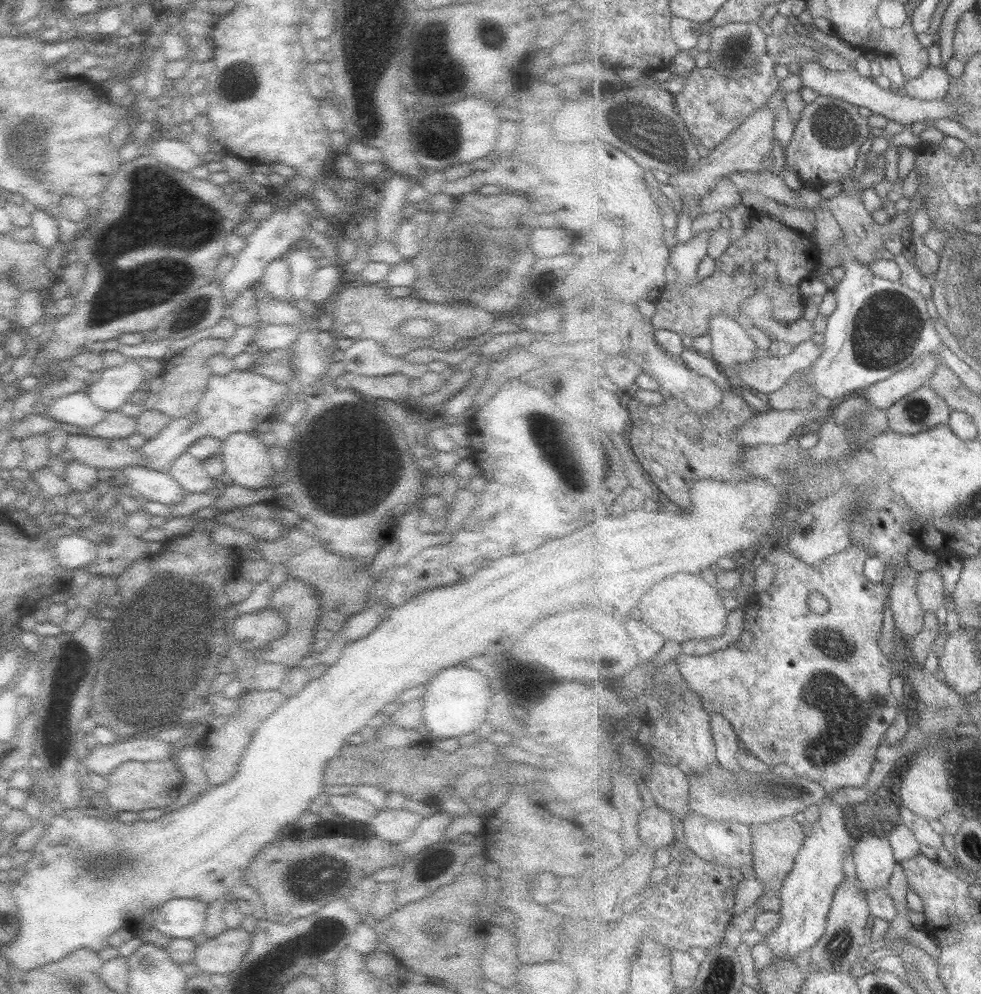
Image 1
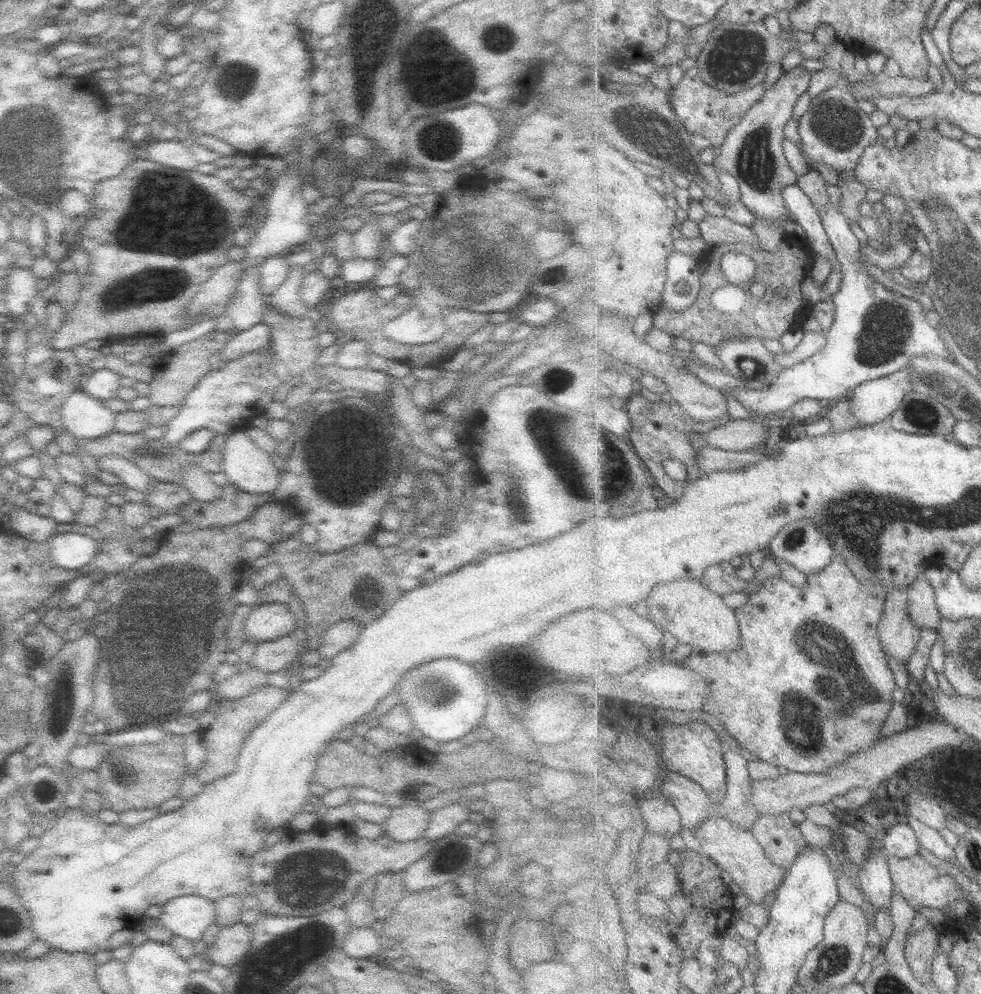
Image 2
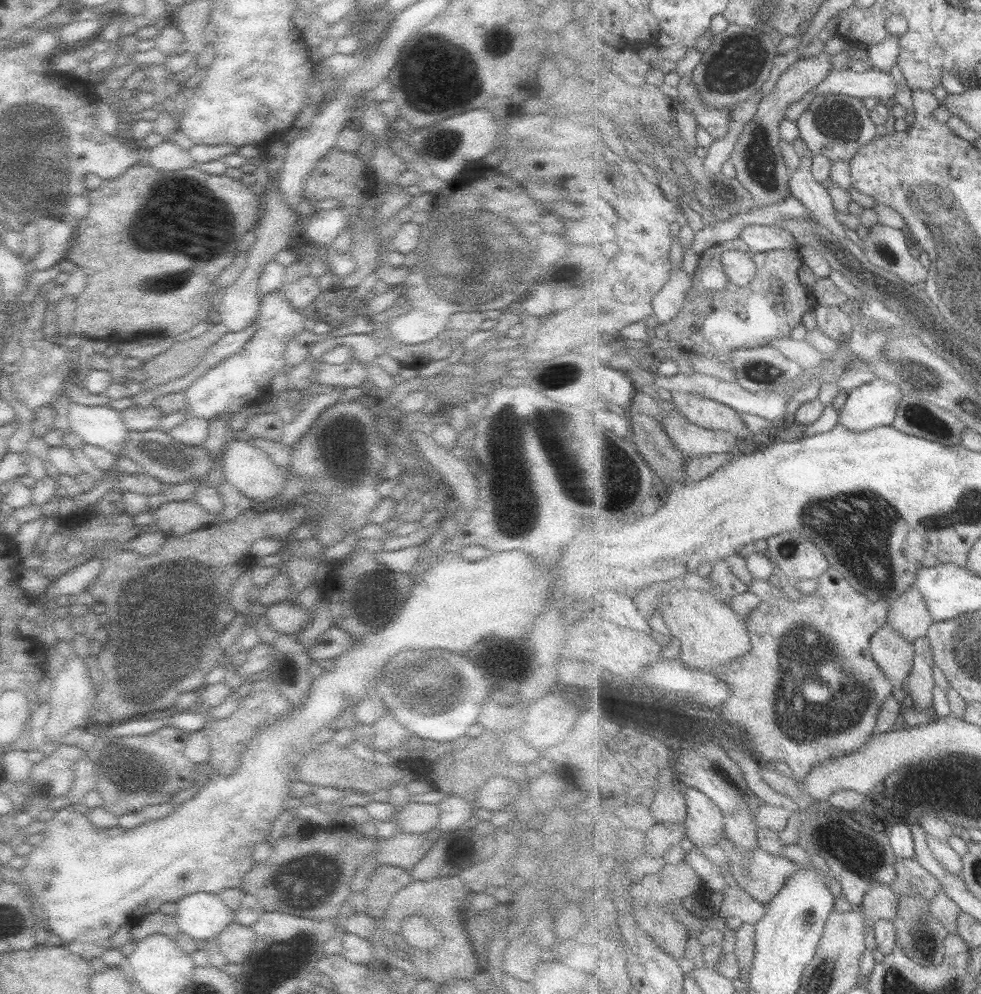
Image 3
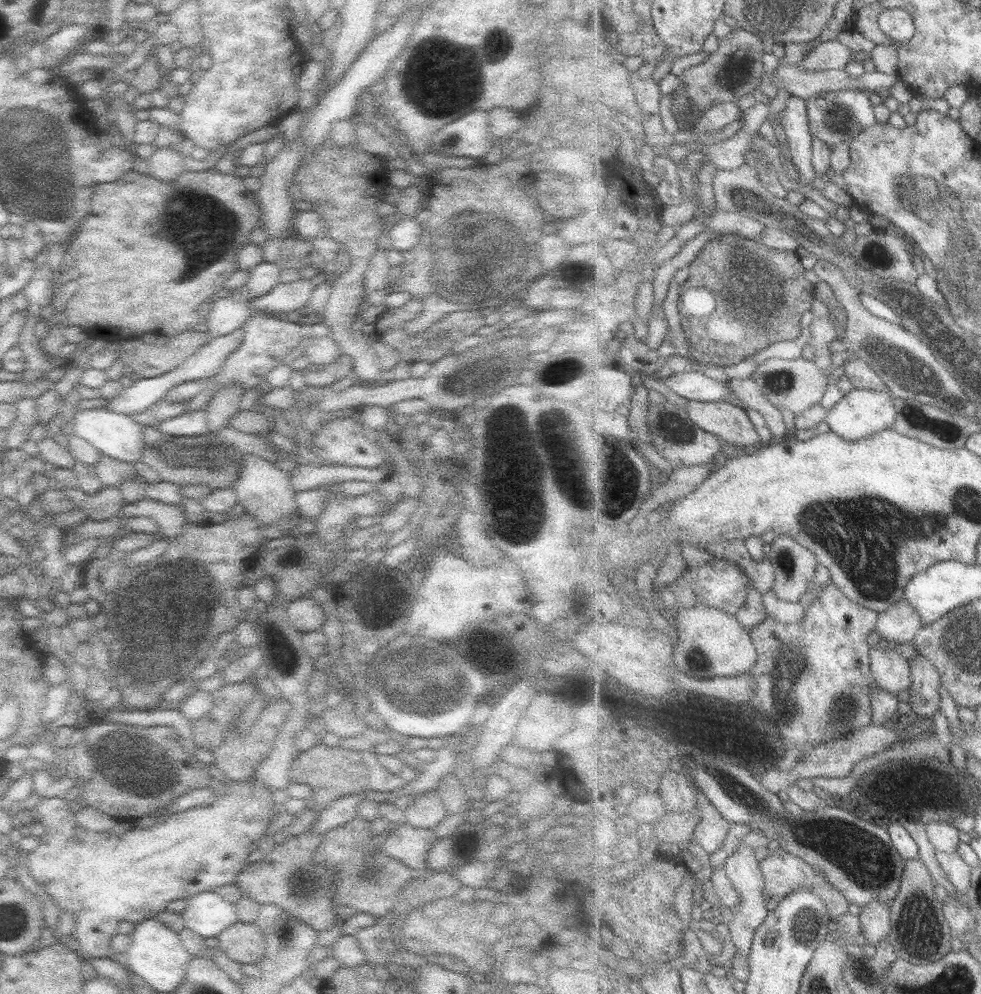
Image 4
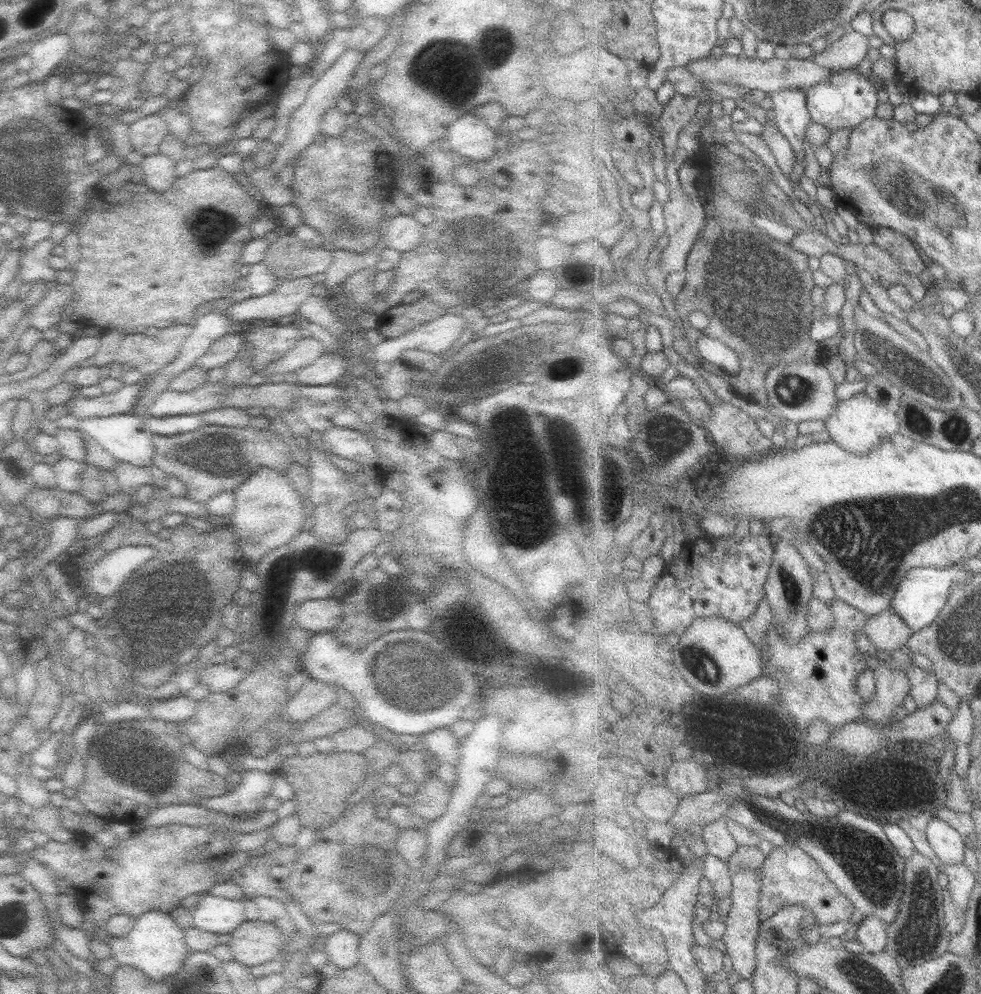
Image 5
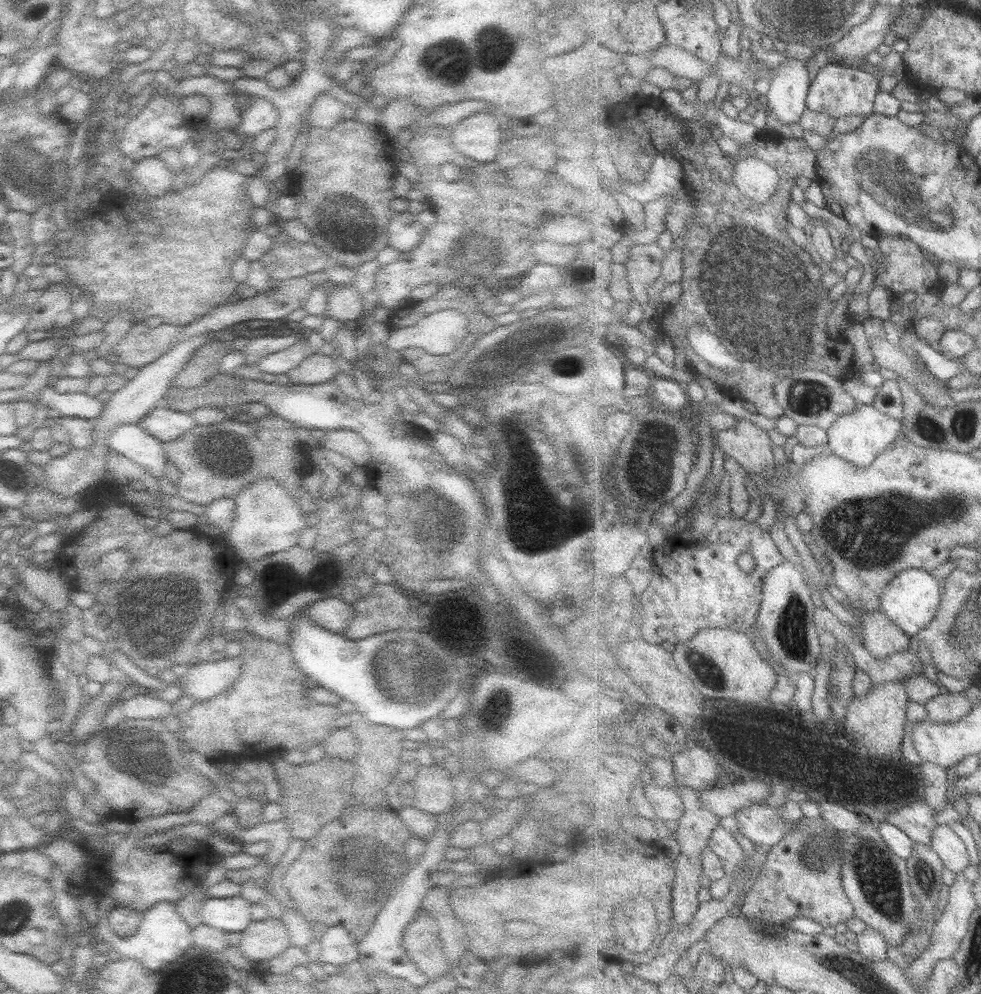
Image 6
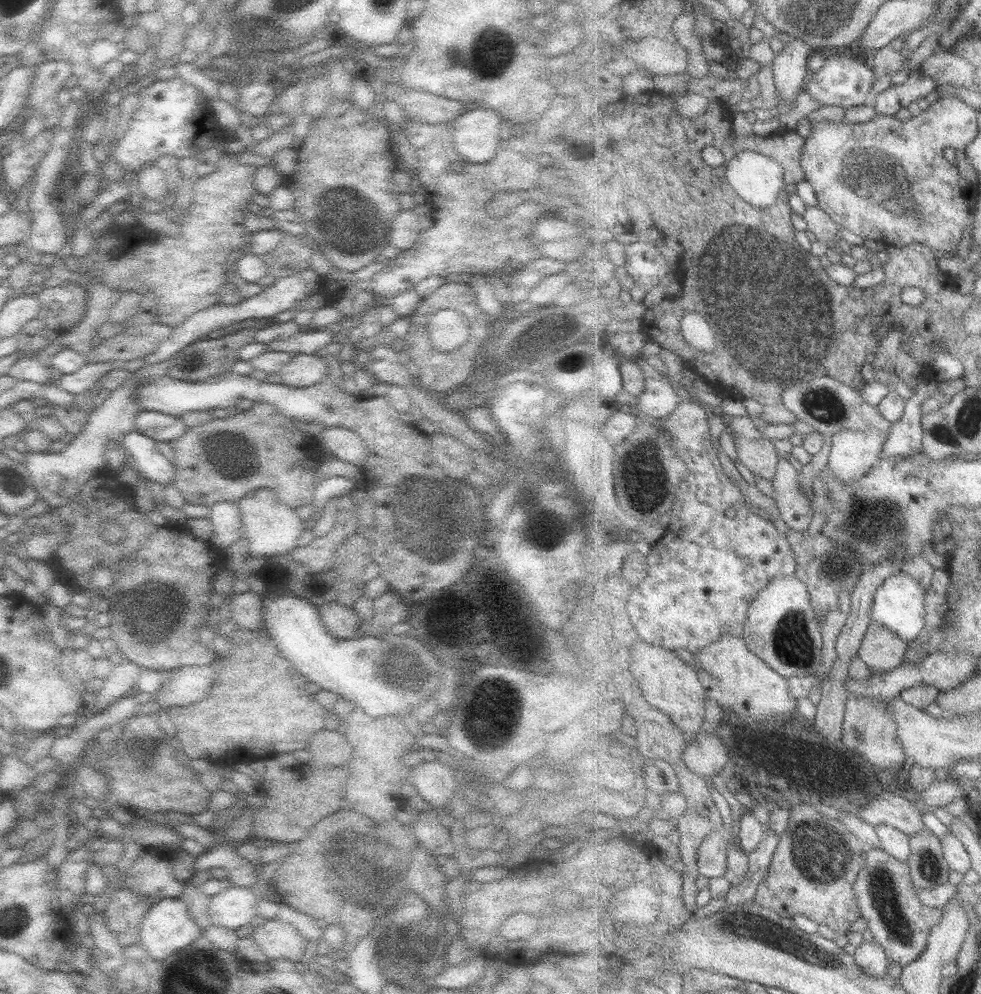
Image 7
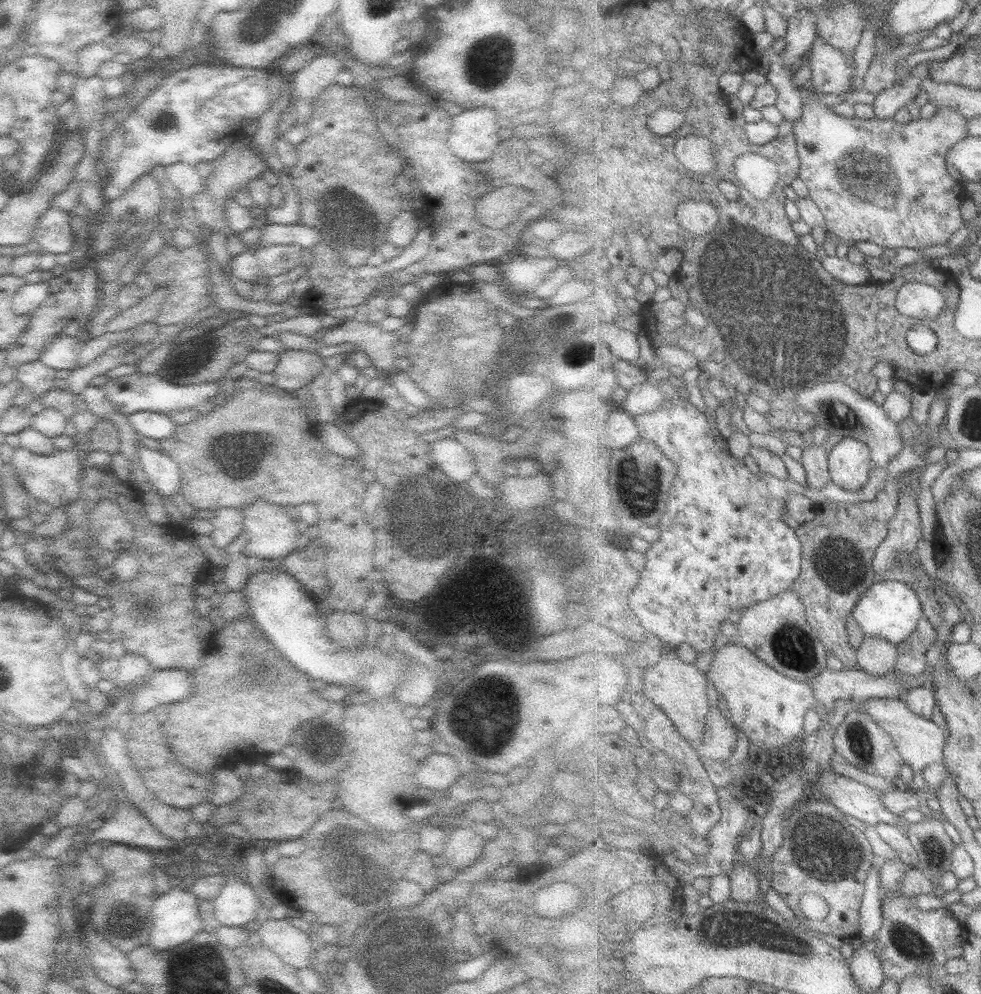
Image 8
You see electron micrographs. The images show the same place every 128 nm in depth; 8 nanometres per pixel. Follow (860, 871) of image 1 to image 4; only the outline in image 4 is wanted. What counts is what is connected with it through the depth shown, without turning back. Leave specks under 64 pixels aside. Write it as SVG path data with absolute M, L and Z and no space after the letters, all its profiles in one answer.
M873 901L861 908L859 916L868 945L877 948L888 940L891 933L891 905L885 901Z

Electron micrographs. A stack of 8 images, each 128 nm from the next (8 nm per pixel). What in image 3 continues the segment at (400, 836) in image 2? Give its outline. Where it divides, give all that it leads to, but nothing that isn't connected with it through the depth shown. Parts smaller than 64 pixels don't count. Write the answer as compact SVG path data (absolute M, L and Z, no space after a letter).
M426 798L411 800L405 808L399 808L395 822L397 830L411 834L425 834L433 830L440 817L438 803L432 803Z

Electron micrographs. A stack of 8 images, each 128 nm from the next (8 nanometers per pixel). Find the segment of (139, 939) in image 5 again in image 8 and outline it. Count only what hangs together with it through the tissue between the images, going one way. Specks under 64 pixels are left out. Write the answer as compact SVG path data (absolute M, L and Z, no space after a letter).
M174 886L163 896L156 896L148 945L155 952L165 952L191 940L203 928L197 910L197 899L189 889Z

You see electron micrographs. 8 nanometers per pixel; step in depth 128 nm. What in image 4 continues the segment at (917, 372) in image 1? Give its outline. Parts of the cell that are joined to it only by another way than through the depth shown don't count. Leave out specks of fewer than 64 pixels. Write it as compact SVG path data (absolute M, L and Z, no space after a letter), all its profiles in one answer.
M853 388L835 406L829 409L826 423L830 431L839 434L841 439L847 442L871 437L871 435L895 427L899 414L895 409L894 400L895 398L890 393Z

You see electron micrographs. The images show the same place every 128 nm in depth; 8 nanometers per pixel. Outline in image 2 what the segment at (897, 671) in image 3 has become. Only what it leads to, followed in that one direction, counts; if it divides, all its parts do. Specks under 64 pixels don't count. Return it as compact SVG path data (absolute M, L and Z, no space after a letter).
M894 590L886 595L884 615L881 617L878 636L887 656L902 665L914 654L922 629L910 617L906 590Z

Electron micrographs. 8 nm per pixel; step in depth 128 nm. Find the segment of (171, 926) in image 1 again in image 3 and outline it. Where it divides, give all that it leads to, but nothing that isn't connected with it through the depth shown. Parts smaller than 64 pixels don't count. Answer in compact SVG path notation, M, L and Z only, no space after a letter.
M197 892L175 904L173 920L181 932L202 944L213 937L217 938L219 932L233 922L233 914L225 908L217 894Z

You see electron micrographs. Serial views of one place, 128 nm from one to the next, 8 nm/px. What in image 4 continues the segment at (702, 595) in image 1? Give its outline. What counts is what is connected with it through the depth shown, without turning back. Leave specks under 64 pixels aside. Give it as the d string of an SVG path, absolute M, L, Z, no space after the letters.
M698 604L693 608L682 608L673 619L678 630L675 664L681 672L701 679L747 675L758 663L759 656L751 632L735 615L731 616L713 606Z

